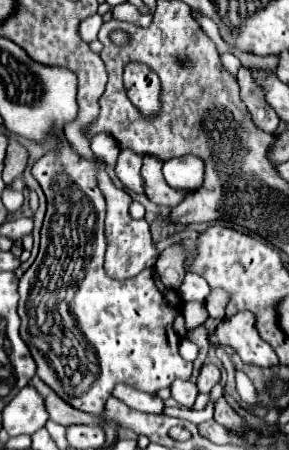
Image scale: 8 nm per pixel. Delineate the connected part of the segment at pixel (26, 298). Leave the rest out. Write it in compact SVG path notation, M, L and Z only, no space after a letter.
M58 133L56 139L60 145L48 151L32 167L34 177L44 189L48 209L42 225L40 253L20 279L20 337L38 365L38 377L54 389L58 397L74 409L84 409L88 415L100 415L116 383L130 383L141 391L157 393L162 387L170 387L174 379L190 379L192 363L180 357L180 337L172 327L176 315L182 311L182 299L178 291L162 285L156 267L150 267L128 281L114 281L104 273L106 203L96 187L98 165L74 153L62 133Z

